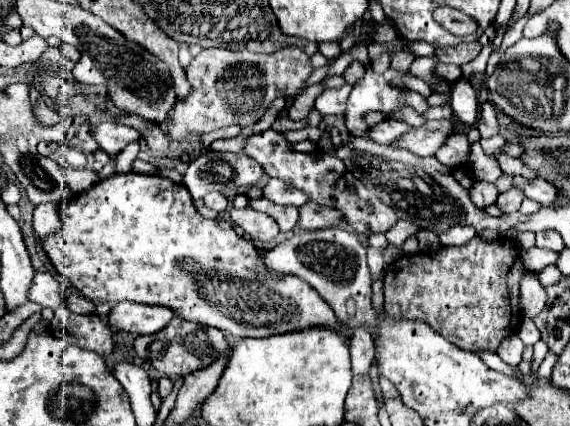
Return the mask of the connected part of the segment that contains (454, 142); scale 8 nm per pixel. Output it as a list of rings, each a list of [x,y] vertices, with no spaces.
[[[454,131],[452,135],[448,135],[448,143],[444,143],[444,147],[440,147],[434,157],[448,167],[462,167],[468,163],[468,153],[468,135],[464,131]]]

